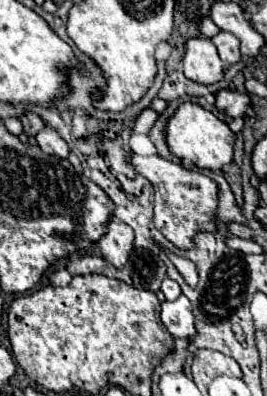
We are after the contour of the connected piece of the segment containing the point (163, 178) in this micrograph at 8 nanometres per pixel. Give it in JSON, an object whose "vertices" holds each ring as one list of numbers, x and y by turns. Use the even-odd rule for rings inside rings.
{"vertices":[[131,154,131,166,145,176,155,188,155,226,163,232,167,240,171,240,177,248,191,248,193,234,197,230,215,230,213,214,217,208,217,186,211,178,201,172,185,170,183,166,169,162,161,156,139,156],[163,188,163,190,161,190]]}

